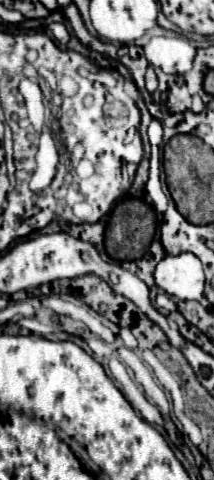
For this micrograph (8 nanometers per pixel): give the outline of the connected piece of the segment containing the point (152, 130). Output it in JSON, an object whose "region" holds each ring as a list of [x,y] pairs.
{"region":[[[152,120],[150,126],[148,126],[148,136],[150,136],[150,144],[154,146],[160,146],[162,144],[162,124],[160,120]]]}

